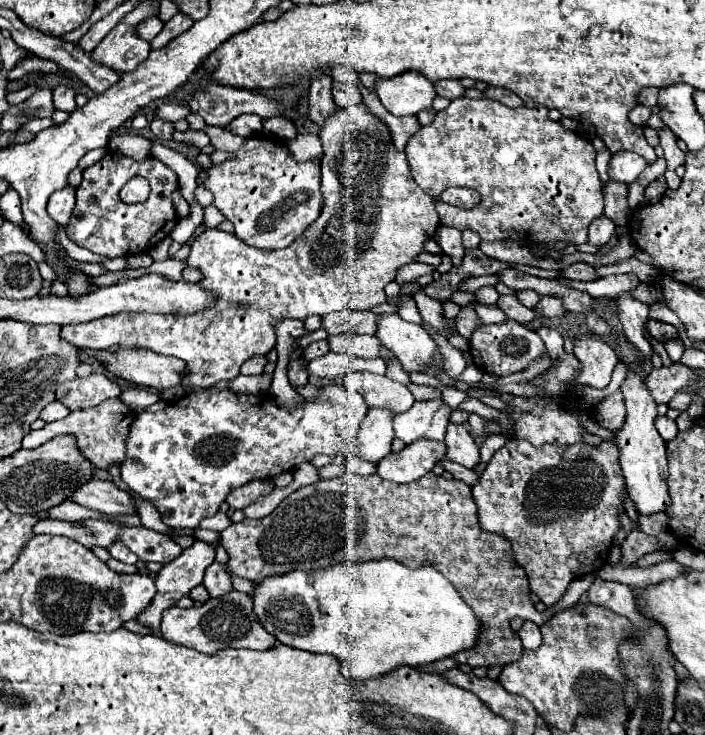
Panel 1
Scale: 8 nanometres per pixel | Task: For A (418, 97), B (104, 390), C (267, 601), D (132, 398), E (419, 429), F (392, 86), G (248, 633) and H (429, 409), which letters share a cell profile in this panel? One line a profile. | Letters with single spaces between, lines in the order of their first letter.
A F
B
C
D
E H
G

